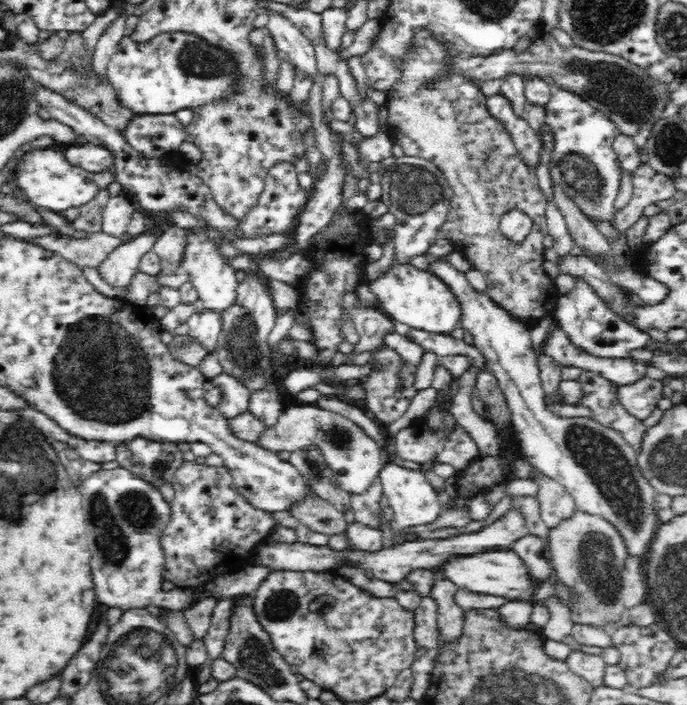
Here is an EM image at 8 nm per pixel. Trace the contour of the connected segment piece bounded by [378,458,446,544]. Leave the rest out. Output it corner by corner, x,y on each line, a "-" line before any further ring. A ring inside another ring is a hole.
392,458
381,469
378,479
383,493
388,498
389,506
394,510
394,518
390,521
390,532
394,544
398,544
396,538
400,536
404,528
407,530
409,527
432,523
445,507
446,499
437,496
433,486
422,471
398,466
392,462

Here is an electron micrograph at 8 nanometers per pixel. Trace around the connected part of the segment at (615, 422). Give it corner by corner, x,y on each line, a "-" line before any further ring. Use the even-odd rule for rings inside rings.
582,368
576,382
581,389
581,396
574,401
574,404
588,408
592,413
593,420
607,428
614,428
619,431
634,449
640,449
640,440
646,430
646,424
644,424
644,420
628,412
625,406
620,403
619,386
616,385
616,382
609,380
599,369
592,368

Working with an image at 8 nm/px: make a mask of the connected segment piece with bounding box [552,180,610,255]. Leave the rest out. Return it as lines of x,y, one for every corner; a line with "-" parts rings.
555,180
552,183
556,204
566,217
567,229
574,244
584,247
588,255
607,252
610,243
596,227
595,219
590,218
577,205
573,197
564,191
564,186

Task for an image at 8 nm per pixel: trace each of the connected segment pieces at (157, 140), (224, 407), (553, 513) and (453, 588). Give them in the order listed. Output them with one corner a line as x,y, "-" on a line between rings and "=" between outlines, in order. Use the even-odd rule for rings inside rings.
133,112
119,132
140,155
158,159
187,140
186,127
174,113
=
222,373
211,381
220,389
222,398
216,408
226,419
231,420
249,411
250,390
243,381
240,381
240,378
236,378
230,373
=
532,468
530,472
532,482
536,484
536,498
540,508
542,521
548,525
556,525
562,516
574,512
574,499
557,480
544,475
540,469
=
430,566
434,582
430,598
436,603
437,627
441,636
460,636
462,607
456,602
456,593
461,589
445,575
443,566

